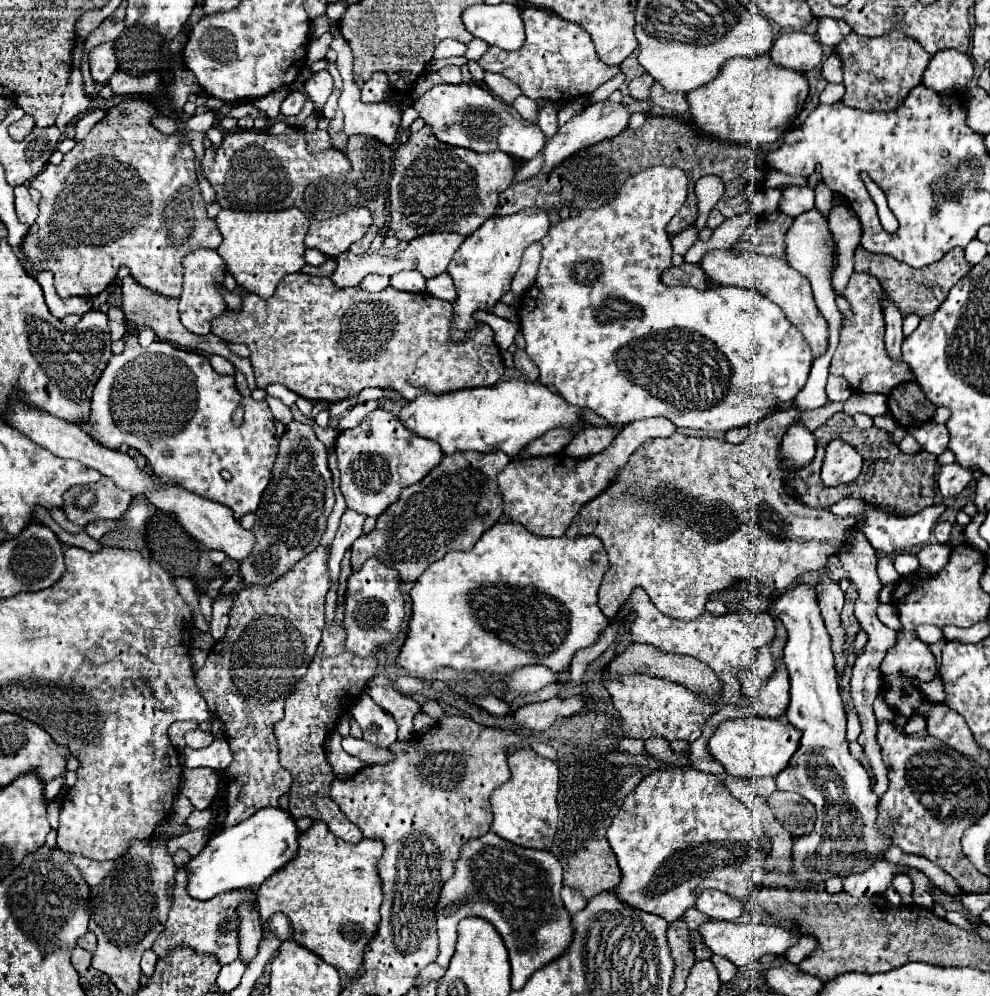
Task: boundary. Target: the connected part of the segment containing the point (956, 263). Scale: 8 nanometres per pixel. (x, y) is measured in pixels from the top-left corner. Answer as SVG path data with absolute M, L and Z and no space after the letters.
M860 245L854 251L854 271L864 271L864 273L874 275L880 281L882 289L892 299L892 303L898 307L902 317L908 317L908 315L926 317L926 315L934 313L942 305L942 301L948 297L948 291L956 285L956 281L966 277L970 273L970 269L972 269L972 265L966 261L964 249L958 249L958 247L950 249L950 253L946 253L938 263L930 263L922 269L908 267L888 255L874 255L866 249L862 249Z

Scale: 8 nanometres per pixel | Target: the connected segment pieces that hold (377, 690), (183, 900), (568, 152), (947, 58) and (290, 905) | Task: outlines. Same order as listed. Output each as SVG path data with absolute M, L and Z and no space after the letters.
M374 675L368 681L366 693L385 711L394 713L394 719L398 726L398 741L411 739L414 736L413 719L416 713L422 711L422 703L398 693L388 675Z
M184 867L176 873L176 887L174 887L174 903L166 921L164 933L154 941L152 951L158 955L158 959L168 957L174 949L190 947L198 955L214 955L220 965L228 965L230 961L236 961L240 957L238 953L238 905L244 905L250 901L256 905L256 893L252 889L238 889L238 893L220 893L218 897L212 897L210 901L194 901L186 893L186 881L188 873Z
M604 101L604 103L588 105L582 113L574 115L566 125L562 125L552 139L548 139L546 147L542 149L544 161L542 161L540 173L550 173L554 167L560 165L560 161L566 161L566 157L572 157L580 149L586 149L590 145L596 145L596 143L600 143L604 139L610 139L610 137L622 133L626 129L626 125L628 125L628 119L630 119L630 113L624 109L622 103Z
M944 49L930 59L922 83L936 93L964 93L972 77L974 65L970 57L954 49Z
M314 821L314 825L300 835L298 839L300 849L298 855L286 865L286 869L280 869L274 873L274 877L268 877L258 887L258 913L262 919L262 925L268 921L270 915L282 911L294 929L294 941L322 957L332 967L344 969L348 977L356 977L362 967L362 957L366 945L374 939L374 933L378 931L380 921L380 905L382 905L382 881L378 877L378 859L382 857L382 841L378 839L362 839L360 843L344 843L338 839L326 823Z

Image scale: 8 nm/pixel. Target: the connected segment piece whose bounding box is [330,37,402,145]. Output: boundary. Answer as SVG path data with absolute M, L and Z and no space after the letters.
M338 37L338 39L332 41L330 47L338 53L336 65L338 65L338 71L340 71L342 79L344 79L342 95L340 95L340 101L338 101L338 107L344 113L344 133L348 137L350 135L370 135L370 137L380 139L386 145L394 145L396 133L398 133L398 125L400 125L400 117L402 117L402 105L398 101L394 101L394 103L386 103L386 101L382 101L382 103L364 103L364 101L360 101L360 85L356 83L354 71L352 71L354 57L352 57L350 47L346 45L346 39Z

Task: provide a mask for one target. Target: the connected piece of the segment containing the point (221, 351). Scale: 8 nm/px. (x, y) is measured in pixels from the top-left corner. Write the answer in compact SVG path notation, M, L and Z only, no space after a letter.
M124 277L122 279L122 309L126 313L126 319L128 323L140 327L140 325L150 325L154 331L156 331L156 337L158 339L164 339L164 341L170 341L182 349L188 349L188 351L204 351L206 355L222 355L226 359L230 359L237 370L241 371L247 380L249 389L256 389L256 381L253 368L249 358L236 357L234 353L230 353L228 349L228 343L222 341L220 337L216 335L206 335L206 337L198 337L194 333L190 333L180 317L178 317L178 301L176 299L166 299L162 295L156 295L144 287L140 287L132 277Z

